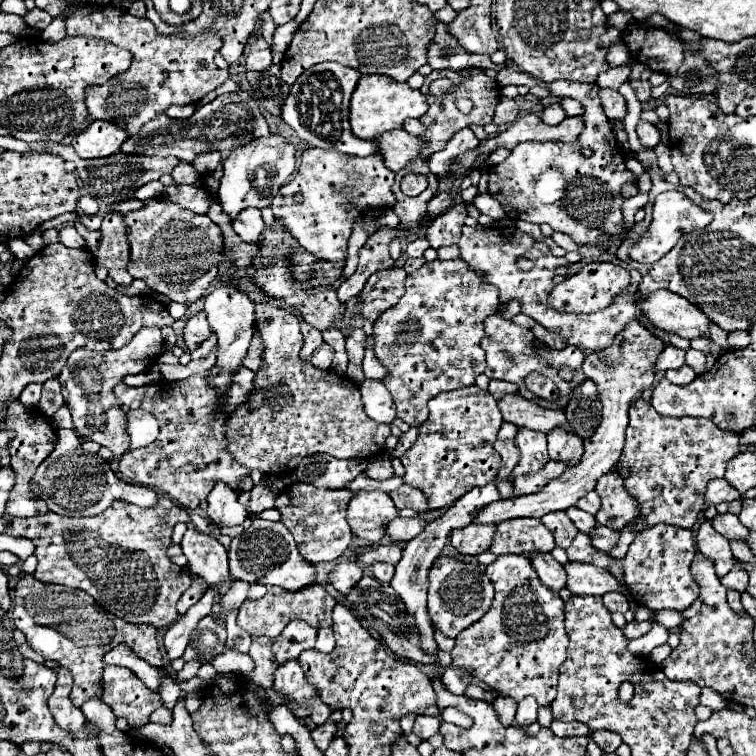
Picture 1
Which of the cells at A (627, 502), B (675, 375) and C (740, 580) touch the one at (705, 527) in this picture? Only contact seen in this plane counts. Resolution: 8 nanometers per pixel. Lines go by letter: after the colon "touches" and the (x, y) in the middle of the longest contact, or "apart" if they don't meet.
A: apart
B: apart
C: touches (729, 569)

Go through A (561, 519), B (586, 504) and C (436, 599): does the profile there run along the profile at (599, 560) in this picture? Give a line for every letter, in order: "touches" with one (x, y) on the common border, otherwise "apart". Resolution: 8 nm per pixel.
A: touches (572, 540)
B: apart
C: apart

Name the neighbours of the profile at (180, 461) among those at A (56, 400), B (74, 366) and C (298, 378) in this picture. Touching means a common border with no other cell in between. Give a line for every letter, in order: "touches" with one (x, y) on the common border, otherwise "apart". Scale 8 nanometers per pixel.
A: apart
B: touches (116, 397)
C: touches (226, 427)

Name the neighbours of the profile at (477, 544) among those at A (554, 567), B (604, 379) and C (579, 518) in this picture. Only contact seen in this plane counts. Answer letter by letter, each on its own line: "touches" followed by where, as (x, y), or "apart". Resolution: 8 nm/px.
A: apart
B: touches (483, 523)
C: apart

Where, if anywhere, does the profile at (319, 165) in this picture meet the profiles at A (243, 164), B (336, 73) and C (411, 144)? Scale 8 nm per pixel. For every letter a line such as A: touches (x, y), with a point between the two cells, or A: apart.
A: touches (277, 193)
B: touches (342, 152)
C: touches (385, 163)

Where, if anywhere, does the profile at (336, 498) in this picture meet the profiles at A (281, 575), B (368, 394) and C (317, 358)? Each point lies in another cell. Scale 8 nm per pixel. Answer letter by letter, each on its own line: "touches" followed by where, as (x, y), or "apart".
A: touches (295, 543)
B: apart
C: apart

